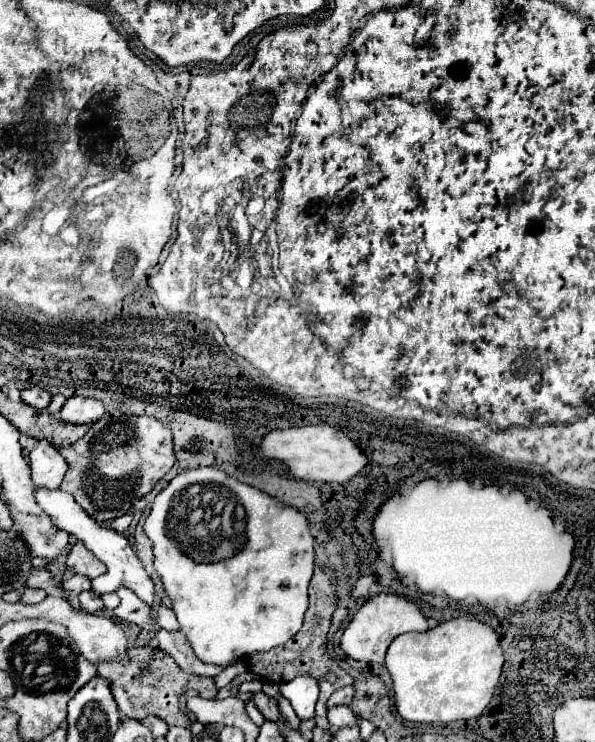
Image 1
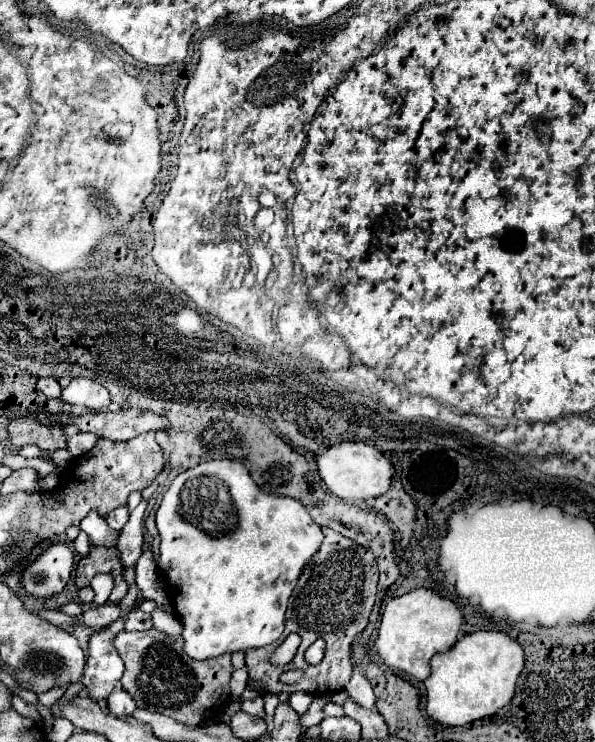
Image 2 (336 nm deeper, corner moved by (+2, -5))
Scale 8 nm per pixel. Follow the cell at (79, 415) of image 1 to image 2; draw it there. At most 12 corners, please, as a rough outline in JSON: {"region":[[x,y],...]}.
{"region":[[73,378],[61,392],[69,404],[105,412],[109,392],[89,378]]}

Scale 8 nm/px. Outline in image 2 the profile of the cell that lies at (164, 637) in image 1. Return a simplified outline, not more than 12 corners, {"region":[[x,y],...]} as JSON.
{"region":[[133,608],[125,630],[151,630],[149,614]]}

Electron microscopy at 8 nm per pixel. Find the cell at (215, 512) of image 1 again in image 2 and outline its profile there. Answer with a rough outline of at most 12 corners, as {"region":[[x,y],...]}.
{"region":[[241,462],[179,474],[159,572],[193,660],[275,644],[323,544]]}

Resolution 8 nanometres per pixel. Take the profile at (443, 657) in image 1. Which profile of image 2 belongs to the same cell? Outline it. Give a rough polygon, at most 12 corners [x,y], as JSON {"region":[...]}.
{"region":[[465,634],[431,658],[427,716],[467,726],[513,698],[523,650]]}

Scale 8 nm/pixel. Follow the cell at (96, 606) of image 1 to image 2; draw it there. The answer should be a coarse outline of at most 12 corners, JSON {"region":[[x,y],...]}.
{"region":[[107,574],[91,580],[95,592],[93,604],[101,606],[109,600],[113,580]]}

